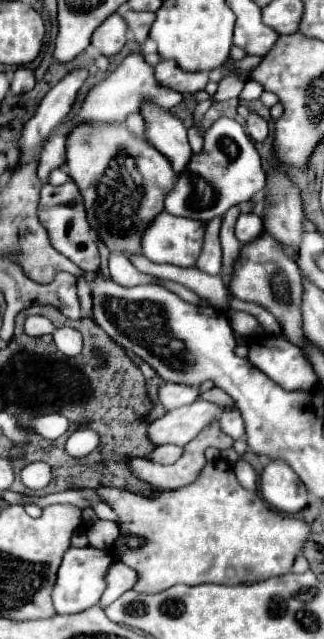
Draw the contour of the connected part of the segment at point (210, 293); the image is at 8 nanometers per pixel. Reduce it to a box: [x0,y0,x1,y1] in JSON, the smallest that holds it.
[128,255,228,311]

